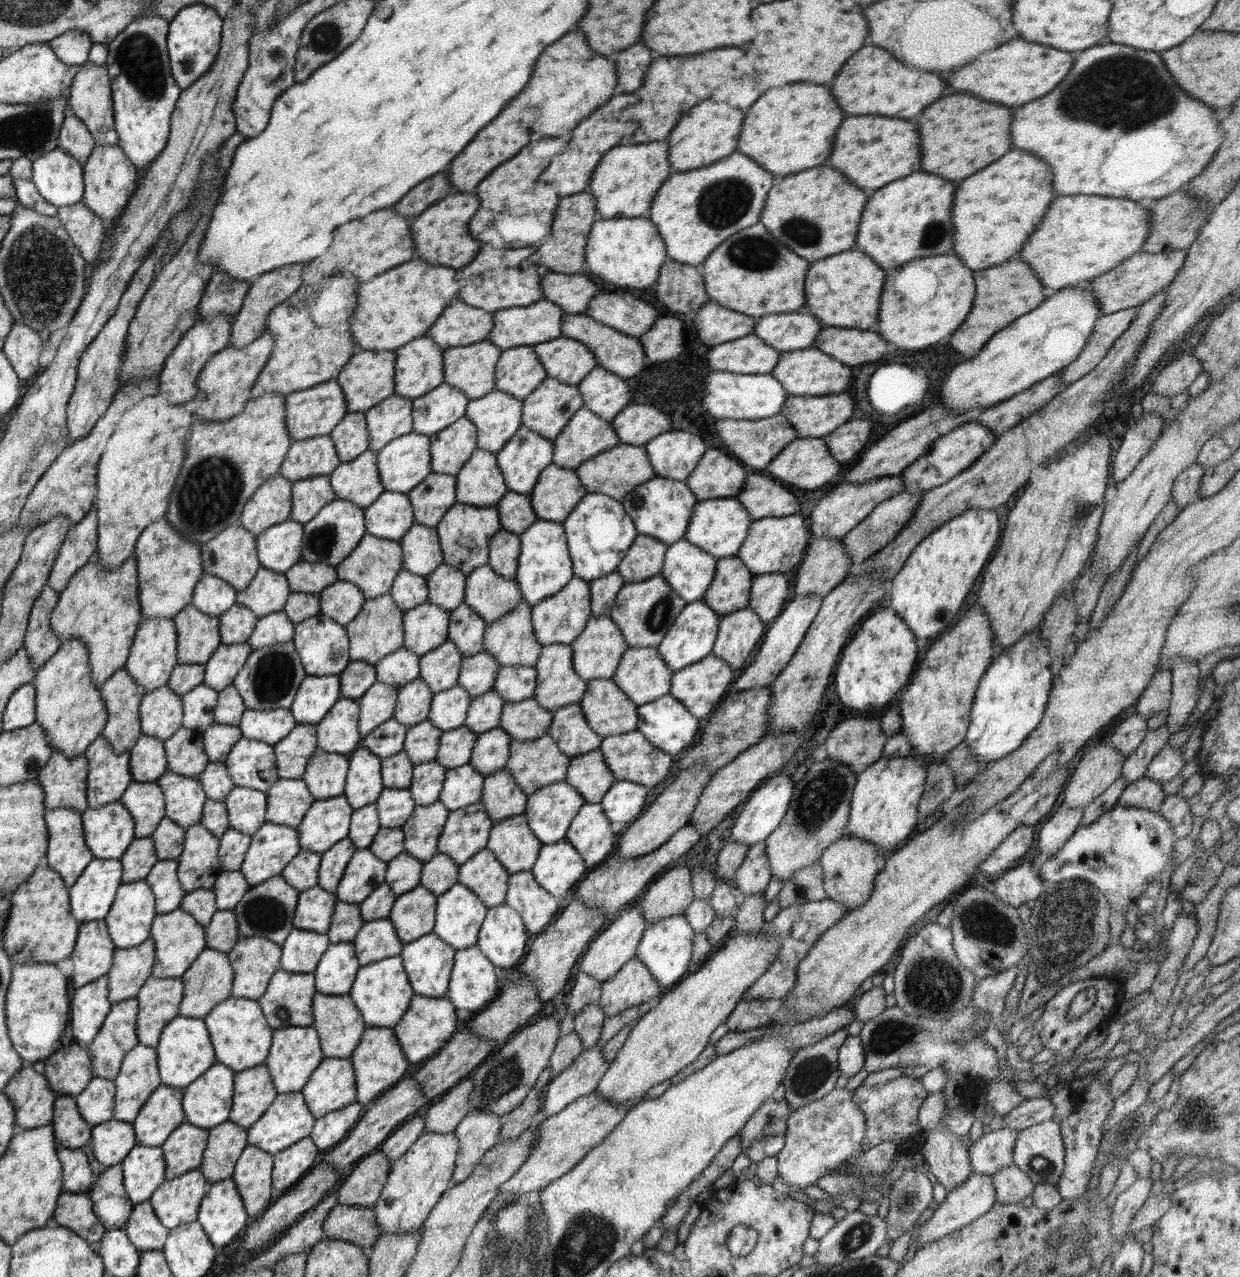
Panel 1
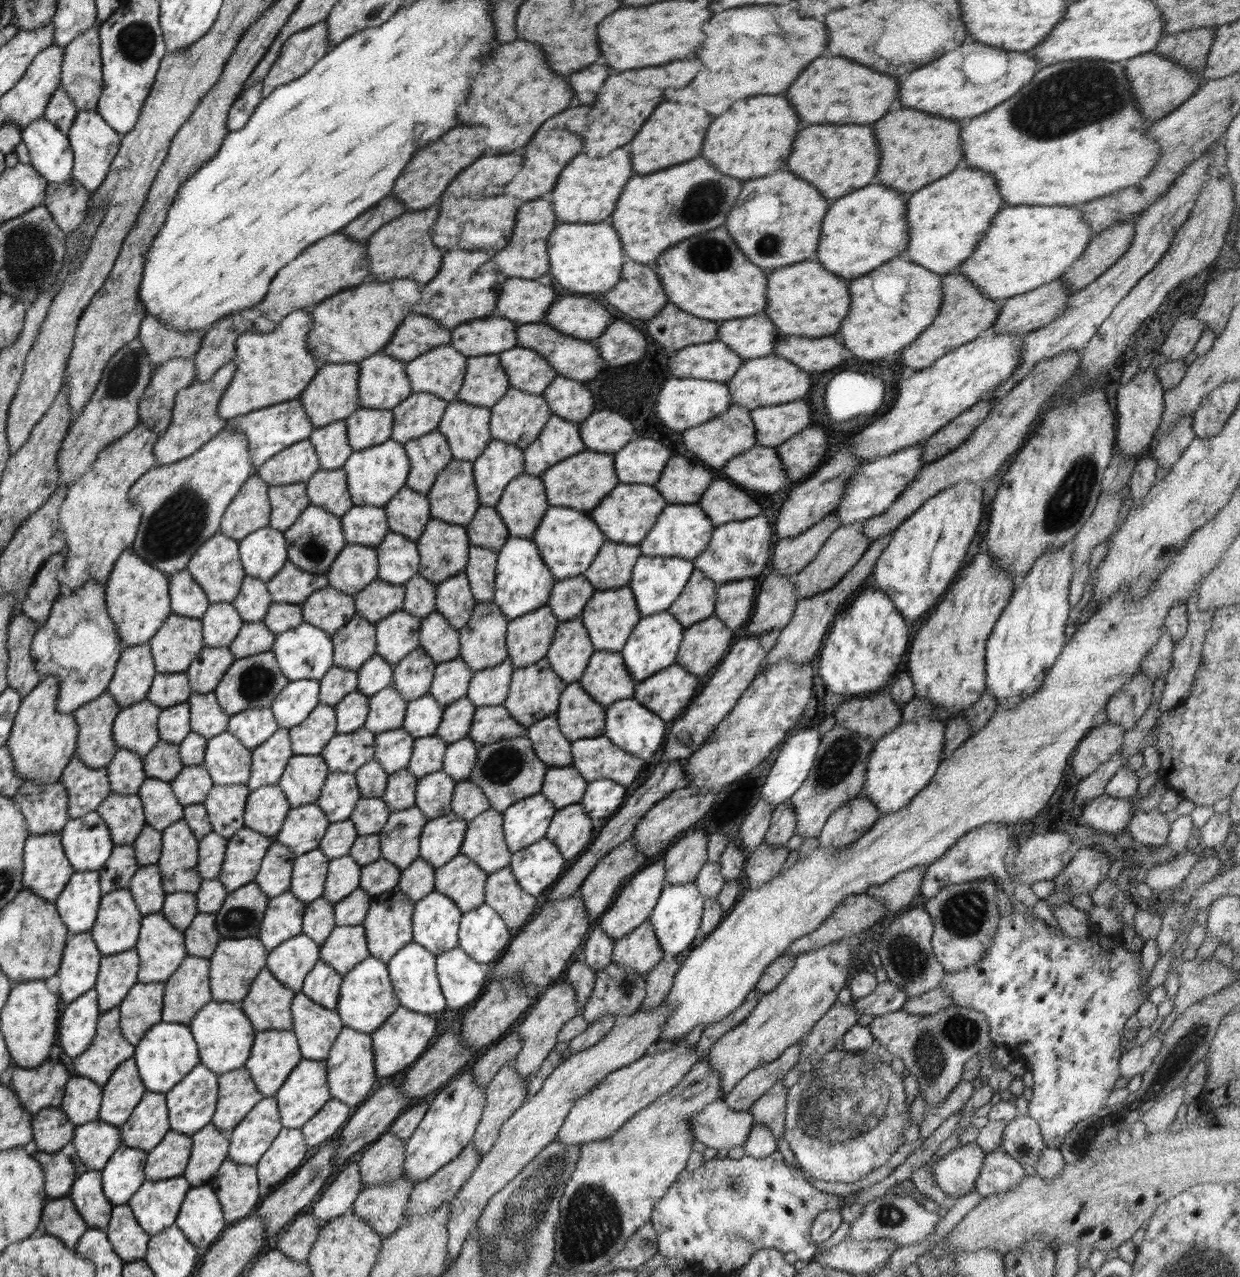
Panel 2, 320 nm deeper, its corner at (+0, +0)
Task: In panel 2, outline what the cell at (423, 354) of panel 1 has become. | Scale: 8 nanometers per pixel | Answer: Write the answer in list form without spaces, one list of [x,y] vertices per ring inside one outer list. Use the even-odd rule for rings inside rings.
[[[381,352],[363,358],[359,362],[359,406],[393,409],[410,396],[413,392],[405,364]]]

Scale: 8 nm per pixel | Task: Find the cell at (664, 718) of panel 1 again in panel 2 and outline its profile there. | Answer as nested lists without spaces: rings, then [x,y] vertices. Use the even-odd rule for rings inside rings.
[[[634,697],[616,700],[605,708],[605,735],[622,750],[638,758],[649,760],[667,742],[665,736],[670,722],[664,722]]]

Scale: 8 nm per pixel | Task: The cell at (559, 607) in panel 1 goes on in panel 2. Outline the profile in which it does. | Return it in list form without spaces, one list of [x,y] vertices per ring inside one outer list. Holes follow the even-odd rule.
[[[547,604],[510,621],[506,631],[507,659],[514,668],[534,664],[549,652],[560,621]]]

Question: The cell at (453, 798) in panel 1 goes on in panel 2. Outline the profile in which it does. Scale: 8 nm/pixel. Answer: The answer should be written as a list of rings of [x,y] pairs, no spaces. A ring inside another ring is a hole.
[[[443,770],[419,778],[416,783],[415,806],[429,819],[450,813],[455,784],[452,777]]]

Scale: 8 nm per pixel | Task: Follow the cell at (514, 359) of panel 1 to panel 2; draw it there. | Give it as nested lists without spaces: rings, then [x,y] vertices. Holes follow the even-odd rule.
[[[499,355],[471,356],[467,358],[464,382],[455,400],[491,408],[509,388]]]

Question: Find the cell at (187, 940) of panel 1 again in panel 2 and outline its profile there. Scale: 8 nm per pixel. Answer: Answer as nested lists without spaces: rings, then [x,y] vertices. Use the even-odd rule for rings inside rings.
[[[161,912],[142,917],[135,949],[140,960],[138,983],[143,984],[165,983],[180,968],[182,960],[185,960],[186,956],[188,956],[183,931],[174,928],[172,923],[166,920],[166,917]]]

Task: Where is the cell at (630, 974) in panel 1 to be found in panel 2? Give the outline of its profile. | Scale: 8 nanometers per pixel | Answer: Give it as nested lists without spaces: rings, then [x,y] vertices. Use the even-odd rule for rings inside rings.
[[[649,919],[613,943],[612,962],[638,976],[645,977],[665,956]]]

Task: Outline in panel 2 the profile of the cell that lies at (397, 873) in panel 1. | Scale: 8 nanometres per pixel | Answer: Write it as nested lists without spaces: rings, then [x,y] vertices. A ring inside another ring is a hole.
[[[385,858],[376,859],[361,867],[359,887],[372,897],[395,889],[402,870]]]

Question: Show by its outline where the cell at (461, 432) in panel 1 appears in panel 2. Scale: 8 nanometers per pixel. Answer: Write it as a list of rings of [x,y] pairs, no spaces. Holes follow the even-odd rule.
[[[435,429],[418,439],[410,439],[403,445],[411,462],[406,487],[427,494],[438,478],[438,473],[454,459],[448,441]]]

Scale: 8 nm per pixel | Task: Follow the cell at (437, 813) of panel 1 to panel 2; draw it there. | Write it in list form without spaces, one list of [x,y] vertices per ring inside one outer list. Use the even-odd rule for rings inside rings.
[[[417,806],[391,811],[379,832],[381,857],[402,871],[408,868],[414,859],[419,858],[420,835],[428,821]]]

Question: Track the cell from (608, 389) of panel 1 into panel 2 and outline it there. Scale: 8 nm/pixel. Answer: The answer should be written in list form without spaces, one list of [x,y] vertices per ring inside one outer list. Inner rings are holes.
[[[556,375],[541,394],[551,408],[551,414],[574,423],[592,414],[594,399],[587,382]]]

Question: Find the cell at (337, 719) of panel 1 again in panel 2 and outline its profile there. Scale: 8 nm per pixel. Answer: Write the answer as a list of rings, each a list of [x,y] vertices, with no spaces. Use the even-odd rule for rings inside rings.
[[[320,702],[304,722],[289,729],[294,755],[320,755],[336,734],[335,707]]]

